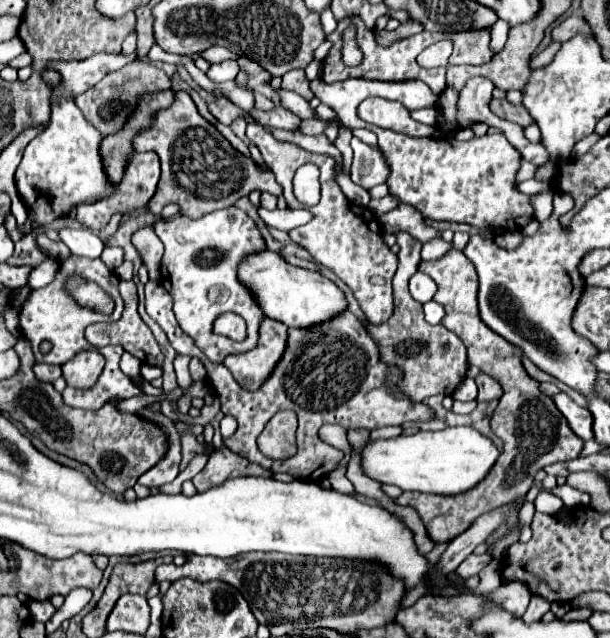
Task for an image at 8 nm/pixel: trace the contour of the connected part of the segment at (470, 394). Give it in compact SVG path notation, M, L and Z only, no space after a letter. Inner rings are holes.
M465 378L463 384L453 392L453 400L475 400L477 398L477 386L473 378Z

